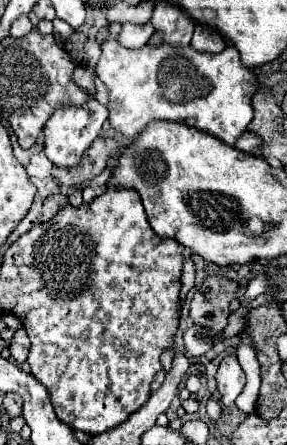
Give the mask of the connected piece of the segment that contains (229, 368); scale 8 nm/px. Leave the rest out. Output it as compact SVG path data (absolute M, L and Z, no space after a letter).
M226 356L216 372L216 386L220 392L220 402L226 408L234 406L234 400L238 398L238 394L242 392L246 382L246 374L242 370L242 366L238 364L236 356Z

